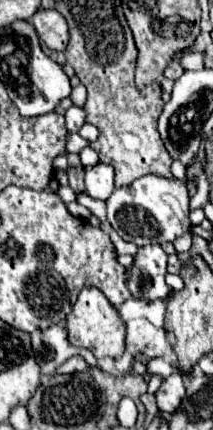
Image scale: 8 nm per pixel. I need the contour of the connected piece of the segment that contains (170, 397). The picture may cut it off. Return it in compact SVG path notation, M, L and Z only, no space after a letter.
M176 371L172 373L168 379L164 379L162 387L156 393L156 401L158 401L158 409L162 413L176 413L180 407L180 401L184 397L184 383L182 383L182 373Z

